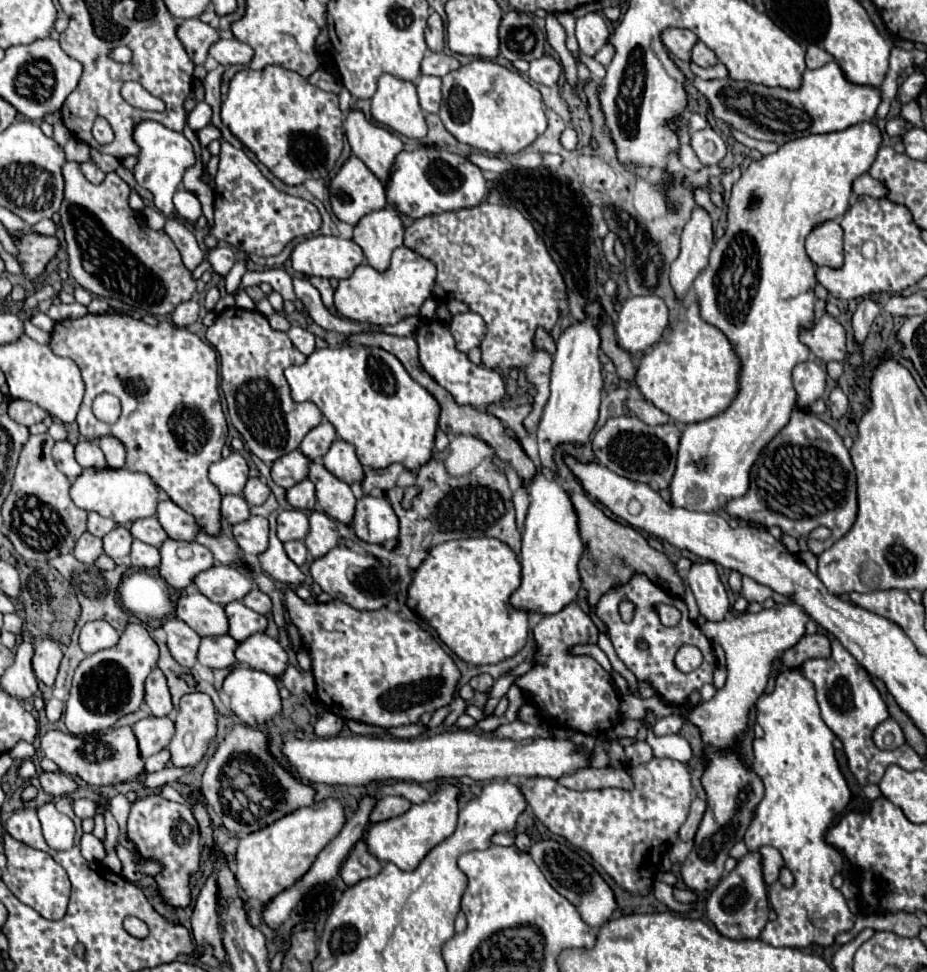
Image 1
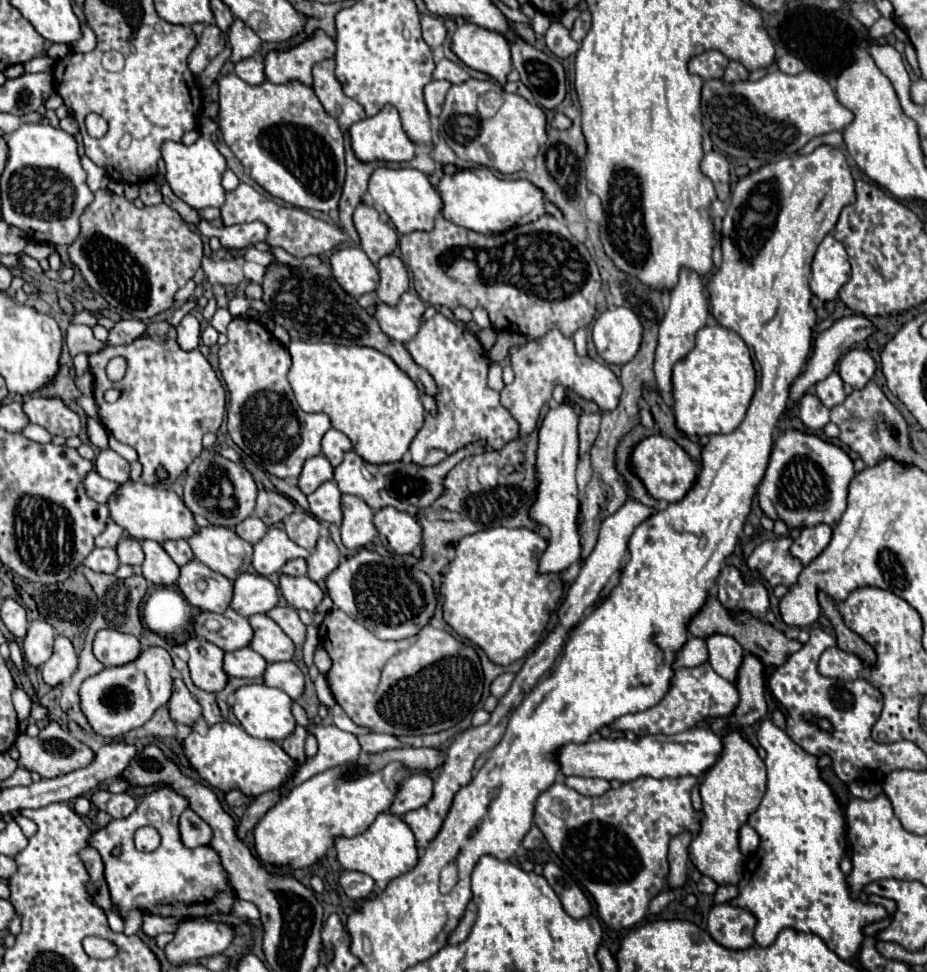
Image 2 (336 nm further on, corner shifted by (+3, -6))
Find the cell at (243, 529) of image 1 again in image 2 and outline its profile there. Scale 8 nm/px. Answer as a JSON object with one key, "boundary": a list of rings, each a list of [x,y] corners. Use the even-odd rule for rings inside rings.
{"boundary":[[[270,526],[266,536],[252,548],[254,548],[252,566],[262,576],[280,572],[280,568],[292,558],[308,558],[308,552],[296,546],[292,540],[288,540],[286,532],[276,526]]]}

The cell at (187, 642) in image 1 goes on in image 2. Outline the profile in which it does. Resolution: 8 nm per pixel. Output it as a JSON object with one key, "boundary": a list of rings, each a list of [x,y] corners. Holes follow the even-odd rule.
{"boundary":[[[190,638],[184,646],[190,652],[188,668],[190,668],[192,682],[206,692],[222,690],[228,680],[226,672],[222,670],[224,652],[212,642],[200,638]]]}

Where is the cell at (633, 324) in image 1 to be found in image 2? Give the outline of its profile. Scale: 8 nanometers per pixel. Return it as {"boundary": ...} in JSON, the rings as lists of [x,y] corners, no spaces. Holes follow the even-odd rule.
{"boundary":[[[608,308],[592,328],[596,352],[608,364],[628,364],[642,344],[642,324],[630,308]]]}

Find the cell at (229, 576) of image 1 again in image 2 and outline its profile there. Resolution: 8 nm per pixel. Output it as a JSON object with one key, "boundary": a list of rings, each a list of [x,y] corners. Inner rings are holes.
{"boundary":[[[242,572],[234,580],[234,596],[230,600],[230,608],[236,610],[240,616],[264,614],[278,604],[278,590],[276,586],[252,572]]]}

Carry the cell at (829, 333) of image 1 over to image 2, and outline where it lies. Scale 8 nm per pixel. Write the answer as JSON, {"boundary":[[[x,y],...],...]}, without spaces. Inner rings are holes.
{"boundary":[[[850,350],[838,360],[840,378],[852,388],[862,388],[876,372],[876,364],[864,350]]]}

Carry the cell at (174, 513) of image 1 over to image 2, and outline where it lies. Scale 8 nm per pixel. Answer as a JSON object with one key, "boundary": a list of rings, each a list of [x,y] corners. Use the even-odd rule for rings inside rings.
{"boundary":[[[222,526],[196,528],[196,534],[190,536],[186,542],[190,544],[196,560],[200,560],[202,564],[206,564],[214,572],[224,574],[228,580],[234,580],[238,576],[238,570],[244,564],[244,558],[248,556],[248,548],[252,550],[252,546],[248,546],[248,542],[240,540],[240,536],[236,536],[234,530],[228,530],[228,528],[222,528]]]}

